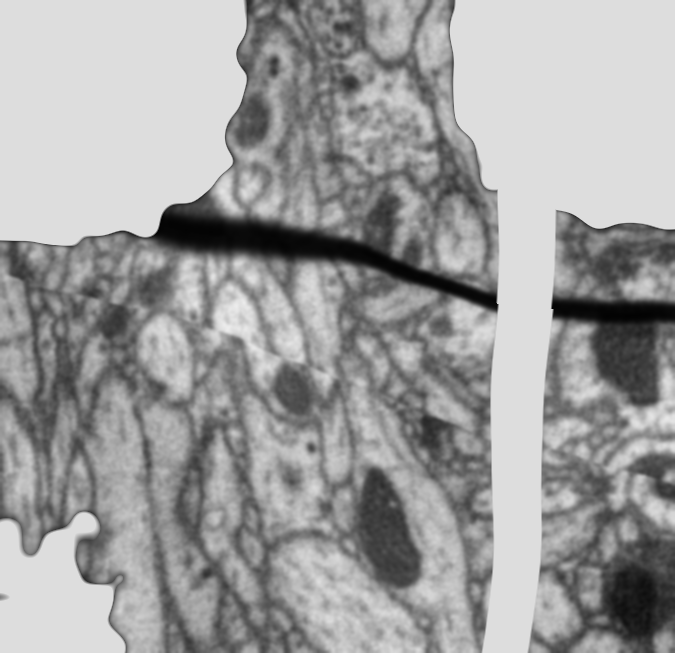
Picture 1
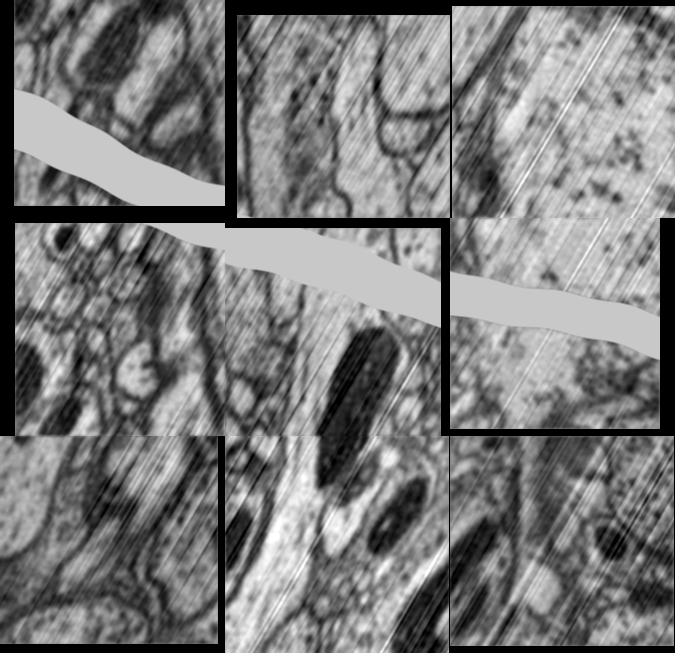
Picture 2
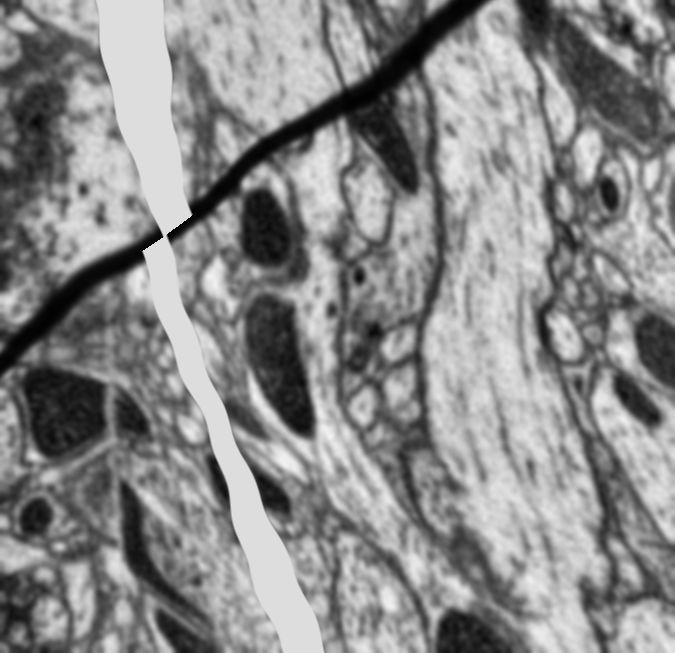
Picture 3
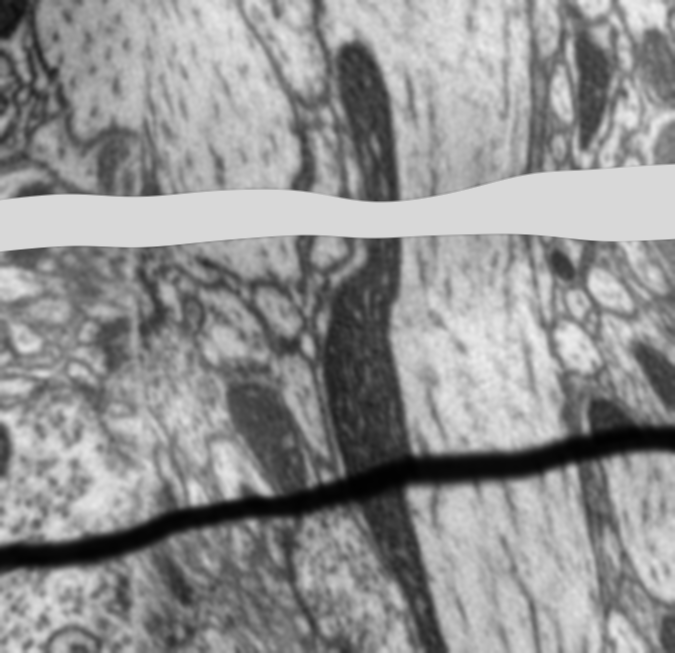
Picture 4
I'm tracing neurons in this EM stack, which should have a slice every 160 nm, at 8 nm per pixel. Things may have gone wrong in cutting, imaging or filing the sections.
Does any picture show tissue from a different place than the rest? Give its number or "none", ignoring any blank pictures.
1

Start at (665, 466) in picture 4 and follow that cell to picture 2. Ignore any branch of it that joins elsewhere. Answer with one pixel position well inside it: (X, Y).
(3, 486)

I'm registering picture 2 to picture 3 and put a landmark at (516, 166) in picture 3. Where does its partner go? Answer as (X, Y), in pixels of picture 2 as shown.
(181, 153)

